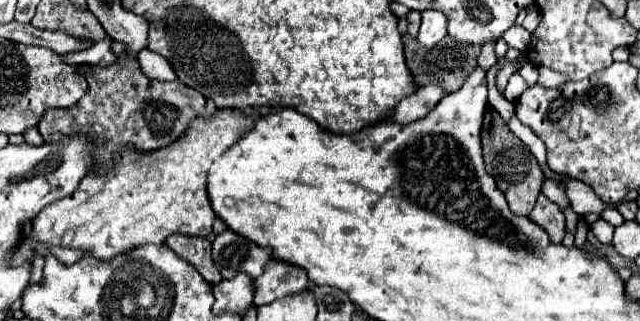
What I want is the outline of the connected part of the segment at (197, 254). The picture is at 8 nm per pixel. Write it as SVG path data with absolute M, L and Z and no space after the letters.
M169 235L167 245L183 259L193 263L197 271L203 275L203 279L211 285L221 281L221 273L217 271L213 259L211 259L211 241L205 237L191 237L191 235Z

